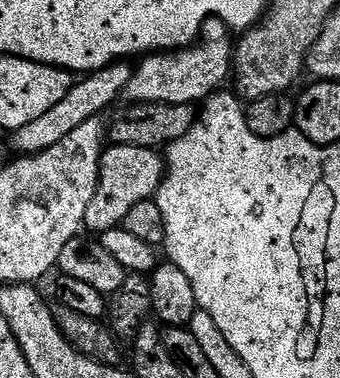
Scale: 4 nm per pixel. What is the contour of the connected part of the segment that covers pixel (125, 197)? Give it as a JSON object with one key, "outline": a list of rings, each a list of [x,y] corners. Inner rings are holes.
{"outline":[[[108,145],[99,164],[99,187],[93,200],[89,200],[84,227],[88,231],[95,230],[94,233],[100,235],[106,230],[112,230],[114,226],[122,226],[133,204],[152,201],[158,194],[164,173],[165,158],[158,149]]]}

